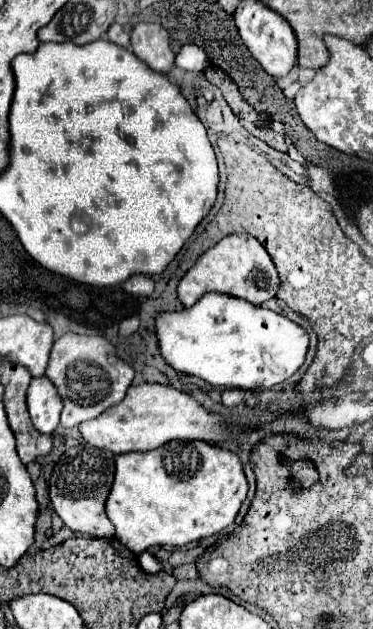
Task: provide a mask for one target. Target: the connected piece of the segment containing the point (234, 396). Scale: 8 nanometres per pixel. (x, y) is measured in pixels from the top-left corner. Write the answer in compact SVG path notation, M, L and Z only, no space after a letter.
M226 390L222 396L222 402L224 402L224 406L238 406L240 402L244 402L244 396L246 396L246 392L242 392L242 390Z

